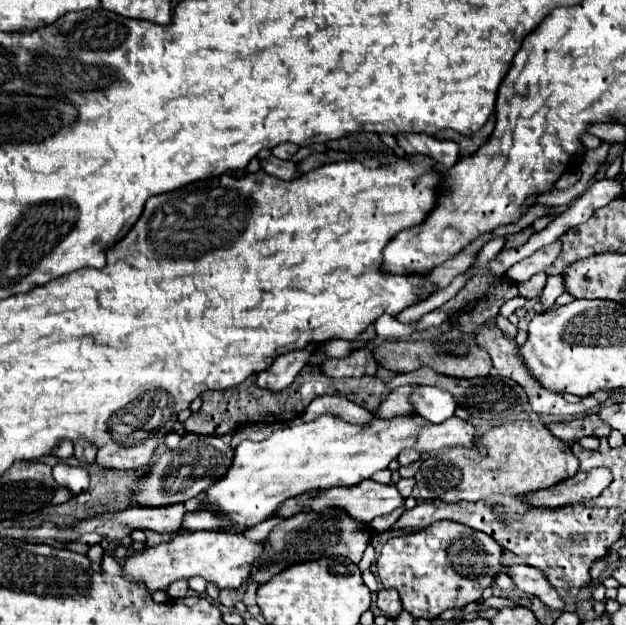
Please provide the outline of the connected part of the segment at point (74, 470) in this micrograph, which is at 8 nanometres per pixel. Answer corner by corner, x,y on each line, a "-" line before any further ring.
59,463
57,465
57,483
67,487
71,493
79,495
89,489
89,473
85,467
73,467

